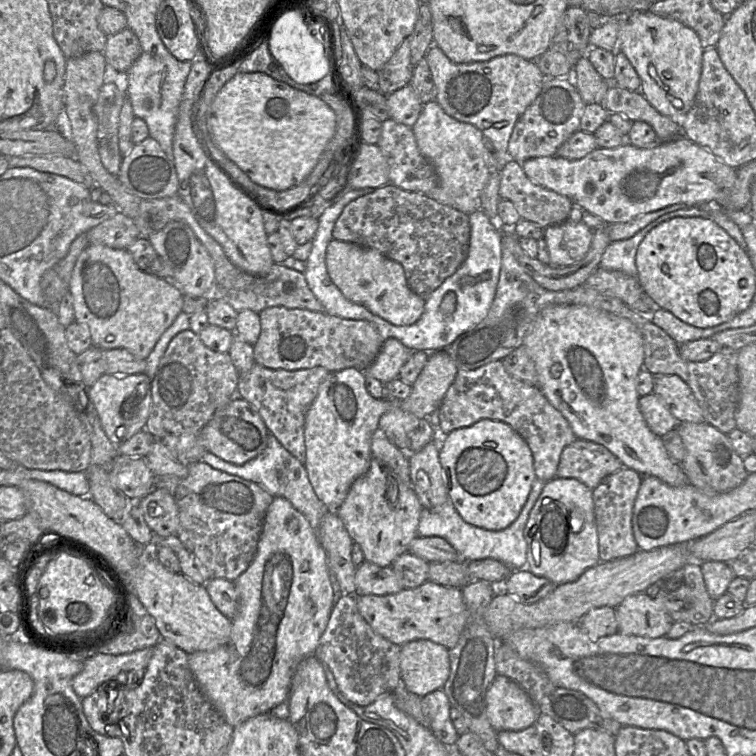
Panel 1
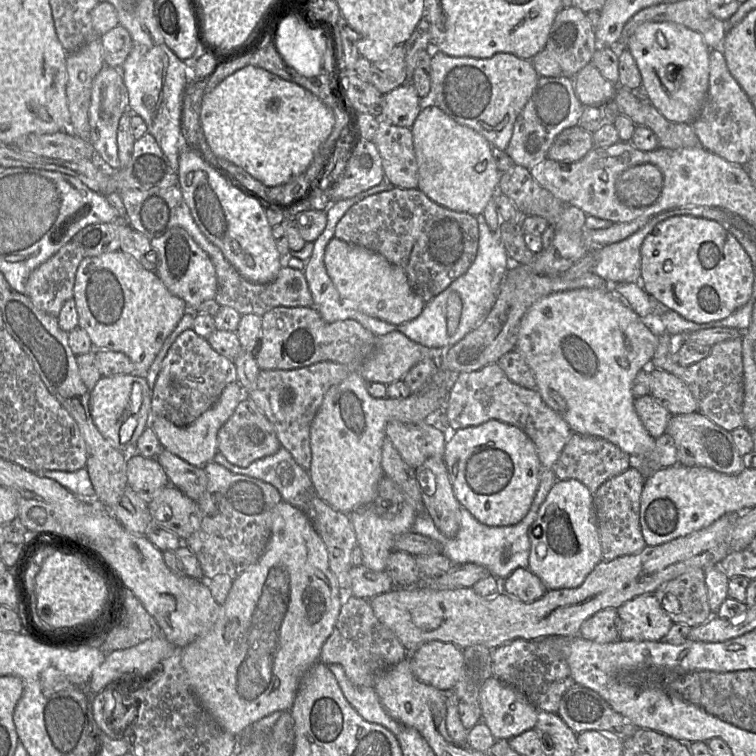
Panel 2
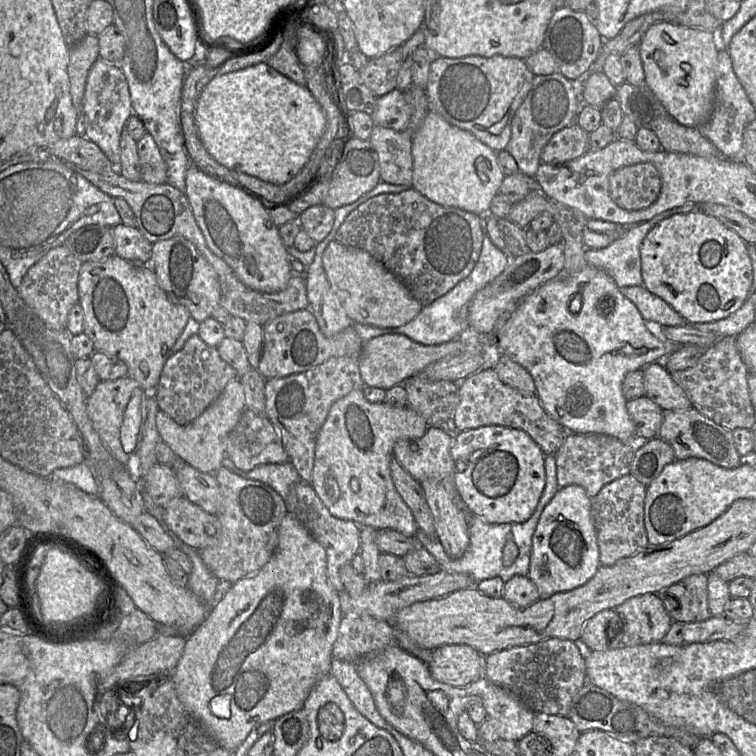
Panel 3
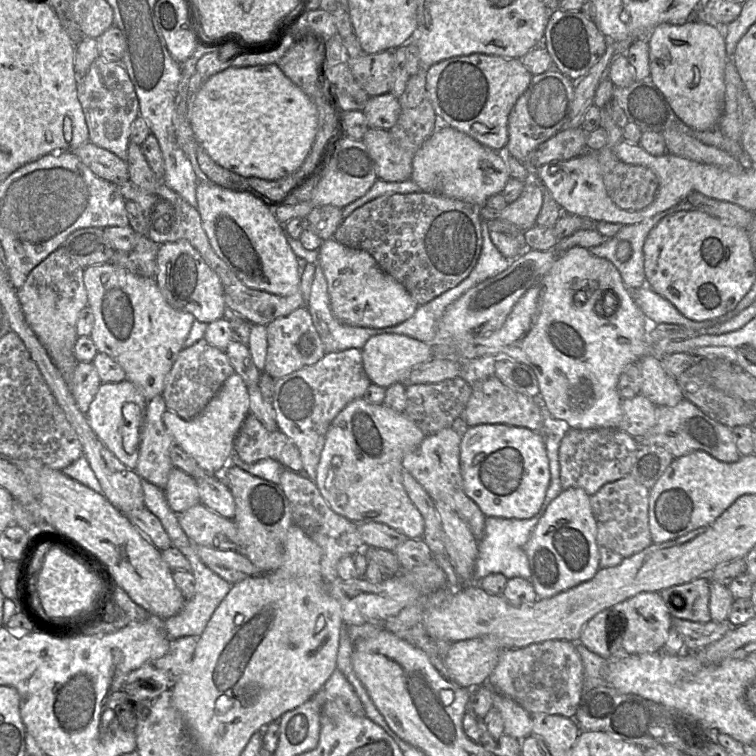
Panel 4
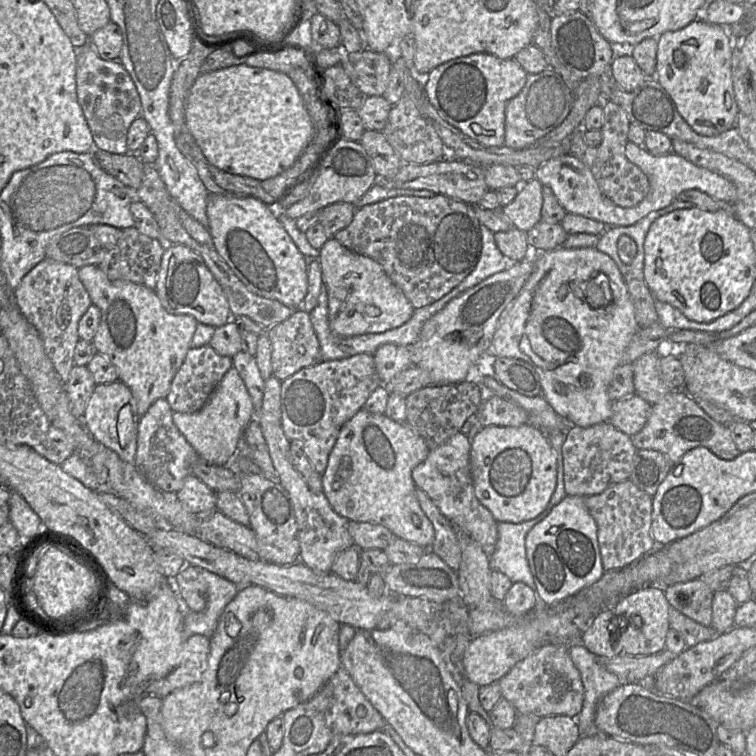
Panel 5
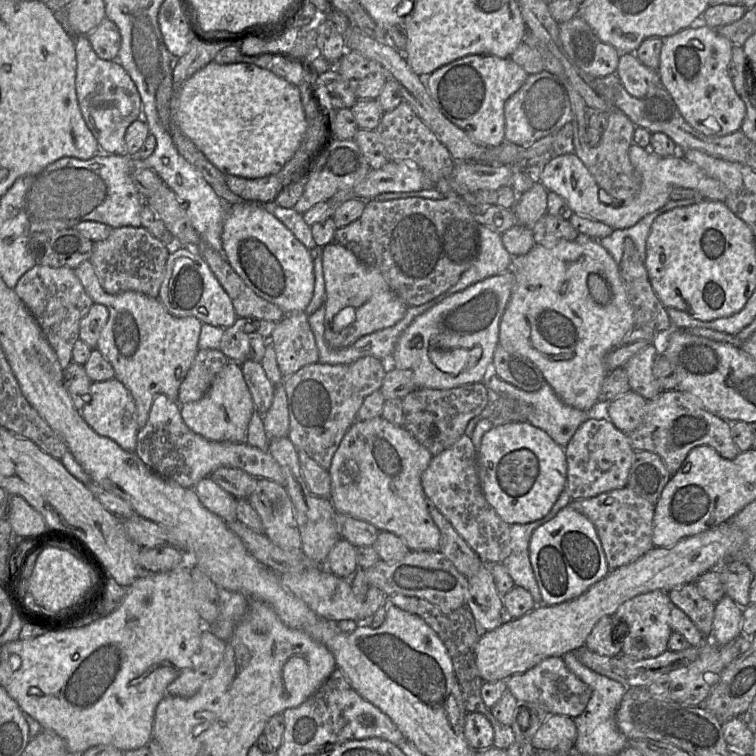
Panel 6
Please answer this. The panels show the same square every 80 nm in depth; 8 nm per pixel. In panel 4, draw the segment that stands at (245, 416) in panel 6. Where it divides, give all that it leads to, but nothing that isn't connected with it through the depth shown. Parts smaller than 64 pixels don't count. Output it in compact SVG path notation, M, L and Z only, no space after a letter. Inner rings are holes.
M233 373L206 407L194 418L184 420L166 410L163 422L174 444L190 455L201 469L214 474L226 469L234 453L234 440L245 418L250 414L249 394L242 378Z

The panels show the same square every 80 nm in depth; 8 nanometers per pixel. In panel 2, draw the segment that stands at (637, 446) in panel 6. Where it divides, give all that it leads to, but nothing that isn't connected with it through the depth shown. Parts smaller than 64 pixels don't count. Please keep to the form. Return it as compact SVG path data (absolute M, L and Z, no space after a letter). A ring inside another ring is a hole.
M700 412L673 415L666 433L674 439L679 464L706 467L728 475L739 474L748 466L747 460L739 454L731 432L716 425Z

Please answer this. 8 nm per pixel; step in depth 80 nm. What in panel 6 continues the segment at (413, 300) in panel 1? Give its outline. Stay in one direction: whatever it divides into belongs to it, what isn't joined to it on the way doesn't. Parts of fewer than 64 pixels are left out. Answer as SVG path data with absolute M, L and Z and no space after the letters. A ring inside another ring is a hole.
M335 241L322 248L322 266L326 288L325 341L330 348L348 347L365 335L396 325L404 317L407 305L391 289L377 268L365 264L351 251Z

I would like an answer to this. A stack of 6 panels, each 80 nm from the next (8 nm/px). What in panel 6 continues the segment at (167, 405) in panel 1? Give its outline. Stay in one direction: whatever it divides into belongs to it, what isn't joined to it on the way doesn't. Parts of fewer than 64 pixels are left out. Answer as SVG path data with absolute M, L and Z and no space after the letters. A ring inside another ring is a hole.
M218 349L199 350L180 385L177 402L183 405L200 400L228 362Z

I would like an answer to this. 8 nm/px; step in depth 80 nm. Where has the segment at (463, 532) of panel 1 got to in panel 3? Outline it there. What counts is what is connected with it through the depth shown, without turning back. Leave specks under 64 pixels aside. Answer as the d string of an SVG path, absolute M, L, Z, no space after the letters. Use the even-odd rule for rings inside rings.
M554 454L545 455L545 474L546 482L543 493L533 515L526 522L490 524L485 522L481 517L469 513L468 528L470 544L463 556L458 559L453 559L446 554L437 537L431 538L420 530L418 530L415 535L419 545L424 547L431 555L435 557L443 571L467 574L475 583L497 576L504 582L507 582L515 575L527 576L530 570L533 534L544 508L560 488L557 481L556 456ZM508 540L512 540L516 543L519 553L517 558L510 566L505 566L503 564L503 547Z

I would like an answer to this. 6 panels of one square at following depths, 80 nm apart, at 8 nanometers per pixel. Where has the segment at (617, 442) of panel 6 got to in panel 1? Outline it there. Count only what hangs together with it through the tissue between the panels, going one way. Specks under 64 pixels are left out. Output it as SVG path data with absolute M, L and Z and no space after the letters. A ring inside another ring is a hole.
M576 438L561 454L557 477L577 479L595 489L606 477L623 467L603 445Z

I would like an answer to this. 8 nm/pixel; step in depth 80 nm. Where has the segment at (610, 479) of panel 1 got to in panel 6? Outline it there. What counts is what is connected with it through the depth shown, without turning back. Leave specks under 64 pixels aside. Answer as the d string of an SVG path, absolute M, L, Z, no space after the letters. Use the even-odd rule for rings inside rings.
M628 486L591 498L573 499L569 505L594 524L611 570L636 561L655 547L652 542L655 505Z

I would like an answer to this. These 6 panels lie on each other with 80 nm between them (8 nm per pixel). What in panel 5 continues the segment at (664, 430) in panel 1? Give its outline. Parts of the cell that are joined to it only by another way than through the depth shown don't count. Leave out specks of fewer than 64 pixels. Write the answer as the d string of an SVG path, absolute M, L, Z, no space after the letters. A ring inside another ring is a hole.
M634 393L613 402L609 422L632 437L643 429L648 420L650 410L651 404Z

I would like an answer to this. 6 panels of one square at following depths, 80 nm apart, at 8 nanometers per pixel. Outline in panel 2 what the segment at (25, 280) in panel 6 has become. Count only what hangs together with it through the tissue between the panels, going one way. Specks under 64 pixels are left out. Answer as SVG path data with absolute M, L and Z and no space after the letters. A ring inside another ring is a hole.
M70 240L31 272L25 295L38 309L58 318L64 303L74 296L75 276L83 258L78 245Z

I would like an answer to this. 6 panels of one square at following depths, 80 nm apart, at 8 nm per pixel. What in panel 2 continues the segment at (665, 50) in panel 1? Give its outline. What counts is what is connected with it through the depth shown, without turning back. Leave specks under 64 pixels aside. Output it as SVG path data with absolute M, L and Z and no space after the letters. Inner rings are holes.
M646 22L638 26L624 45L641 74L641 88L649 102L669 121L692 123L699 115L709 87L711 49L702 35L672 22Z

